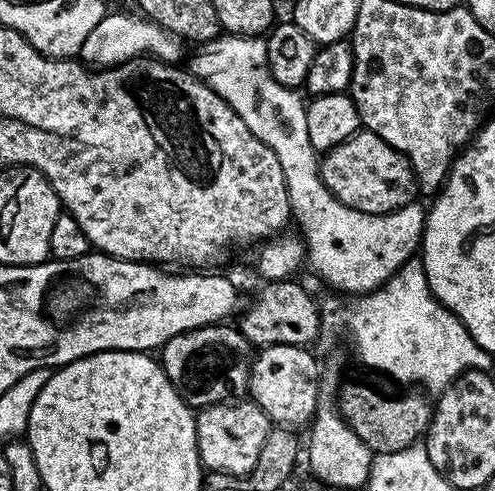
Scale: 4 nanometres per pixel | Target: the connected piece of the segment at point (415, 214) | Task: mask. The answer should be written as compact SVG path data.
M247 37L244 39L218 39L207 41L193 57L191 72L198 77L219 99L223 99L251 127L251 135L255 135L267 147L275 151L275 159L279 159L279 167L283 167L283 175L287 179L289 192L289 208L292 220L297 221L300 236L305 243L307 265L310 265L333 289L342 289L348 295L368 295L378 286L390 281L408 261L418 256L421 247L421 236L425 233L426 206L420 200L407 203L394 213L364 213L355 211L355 207L347 207L331 195L331 191L323 183L319 168L319 154L311 147L311 138L307 135L306 102L301 101L302 94L297 89L289 89L281 85L271 75L267 63L266 38Z

